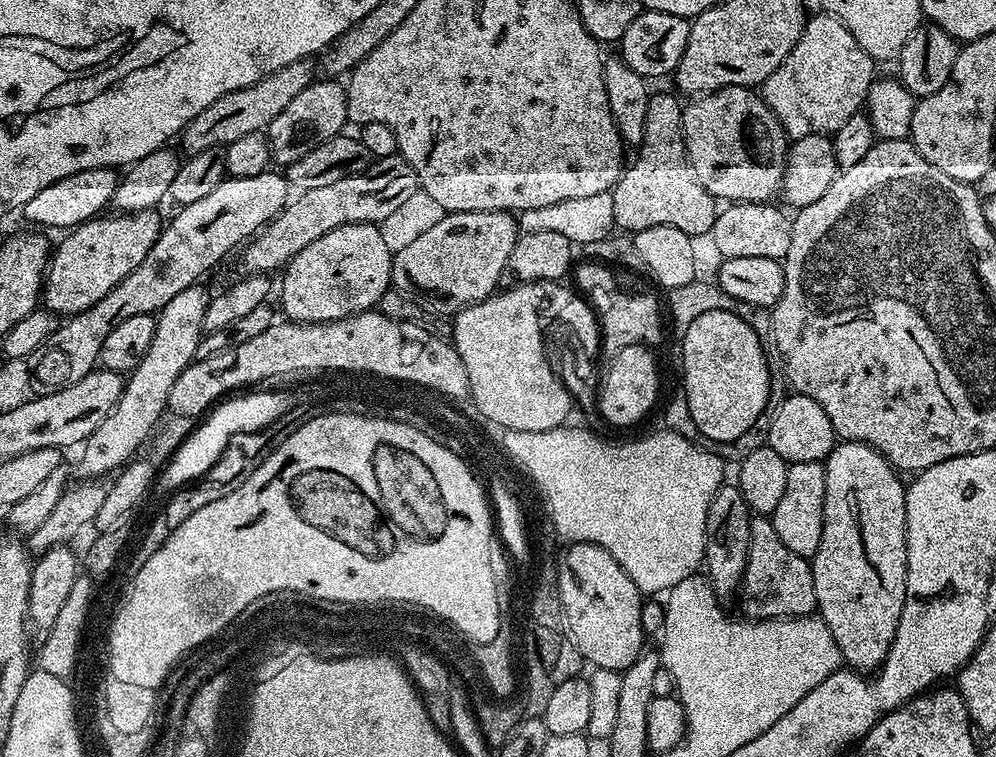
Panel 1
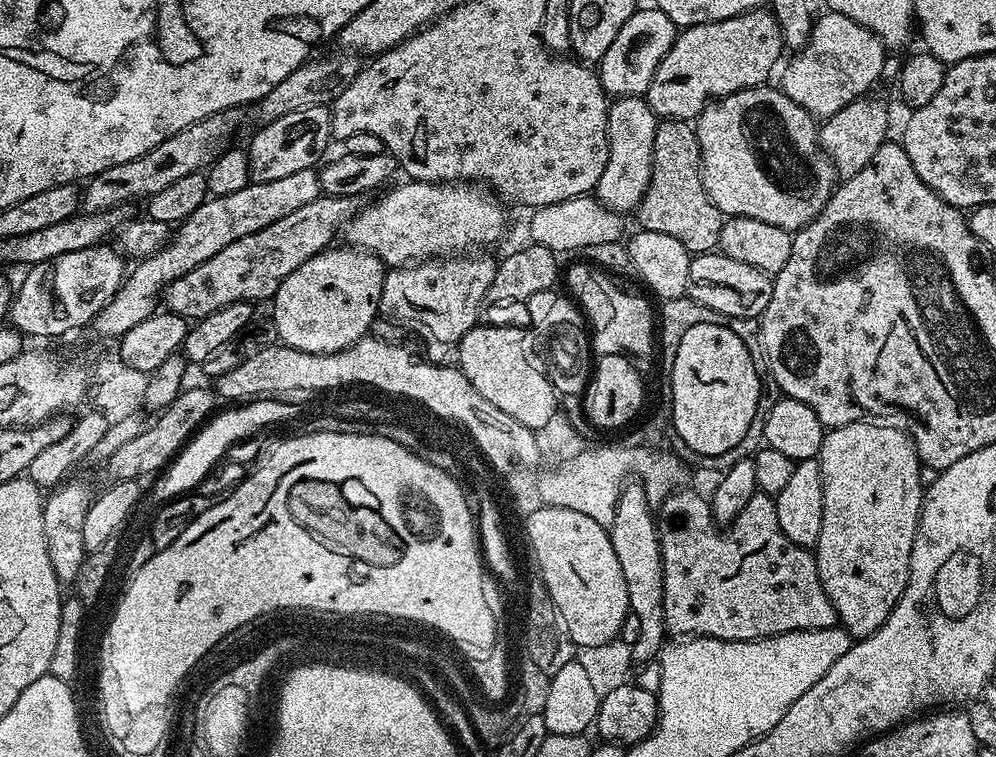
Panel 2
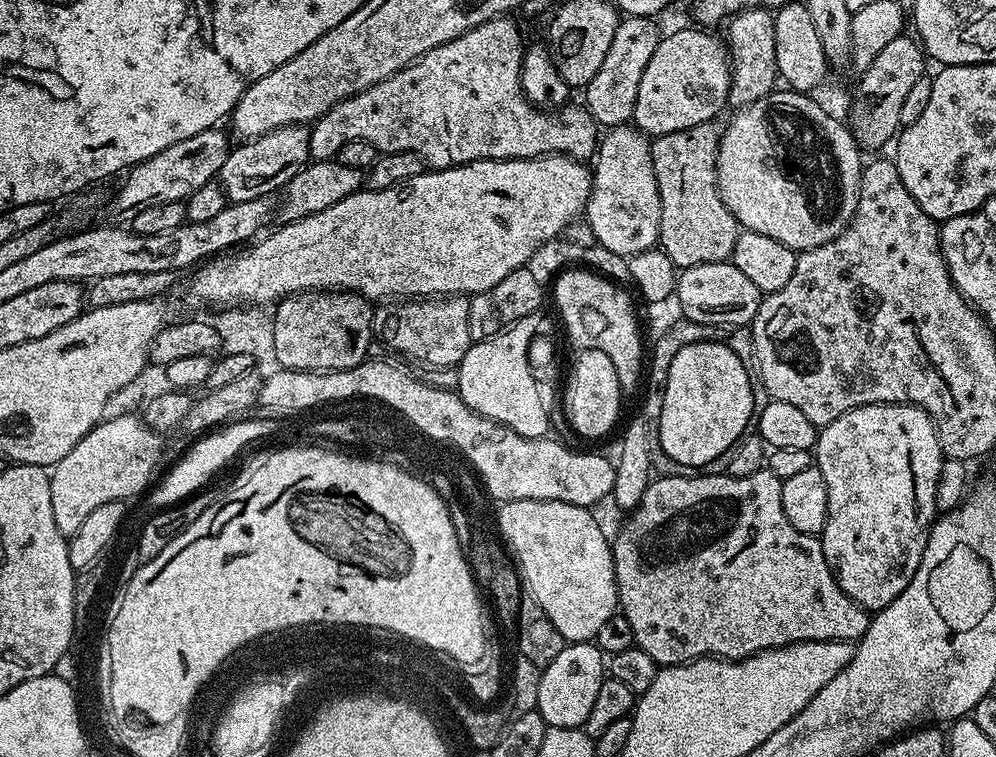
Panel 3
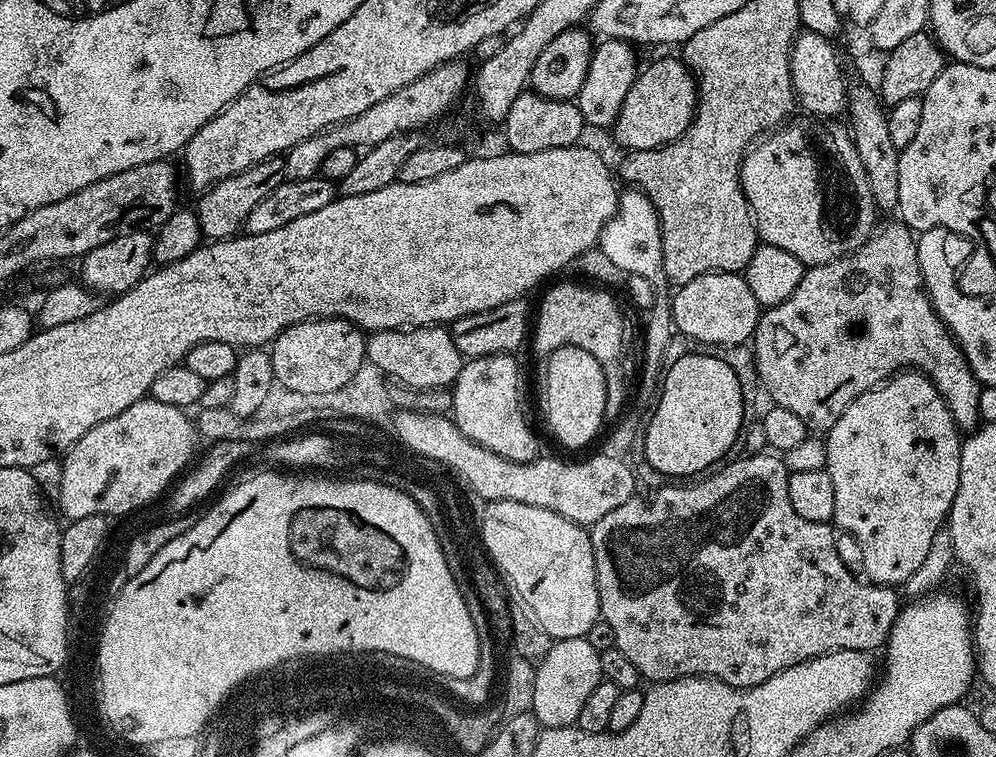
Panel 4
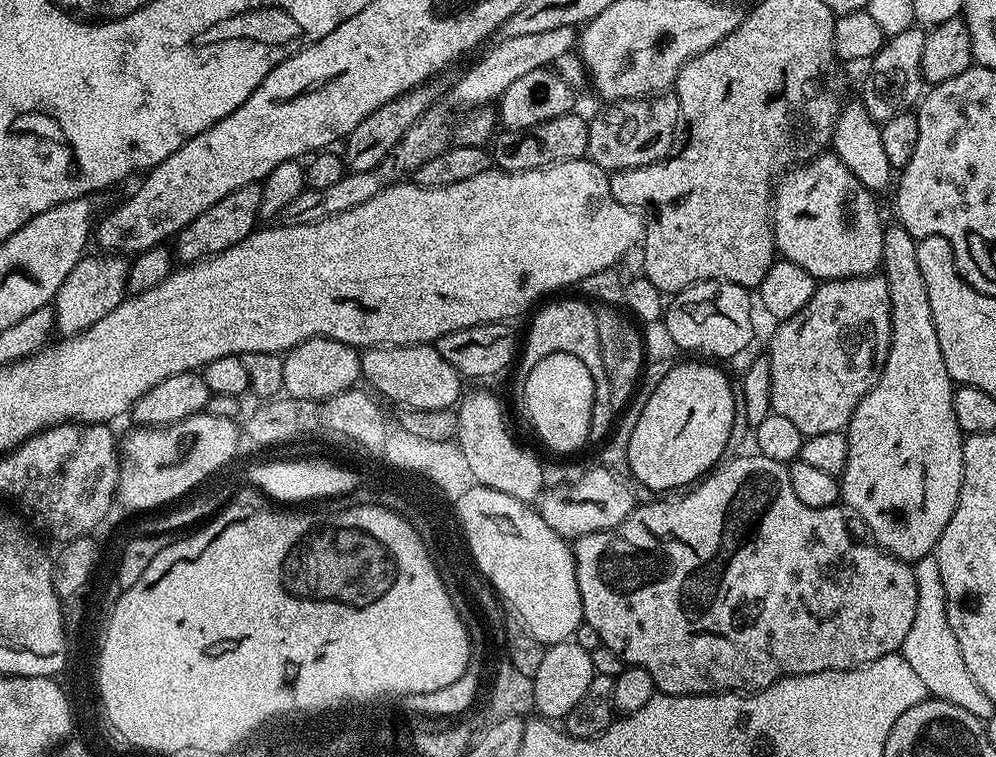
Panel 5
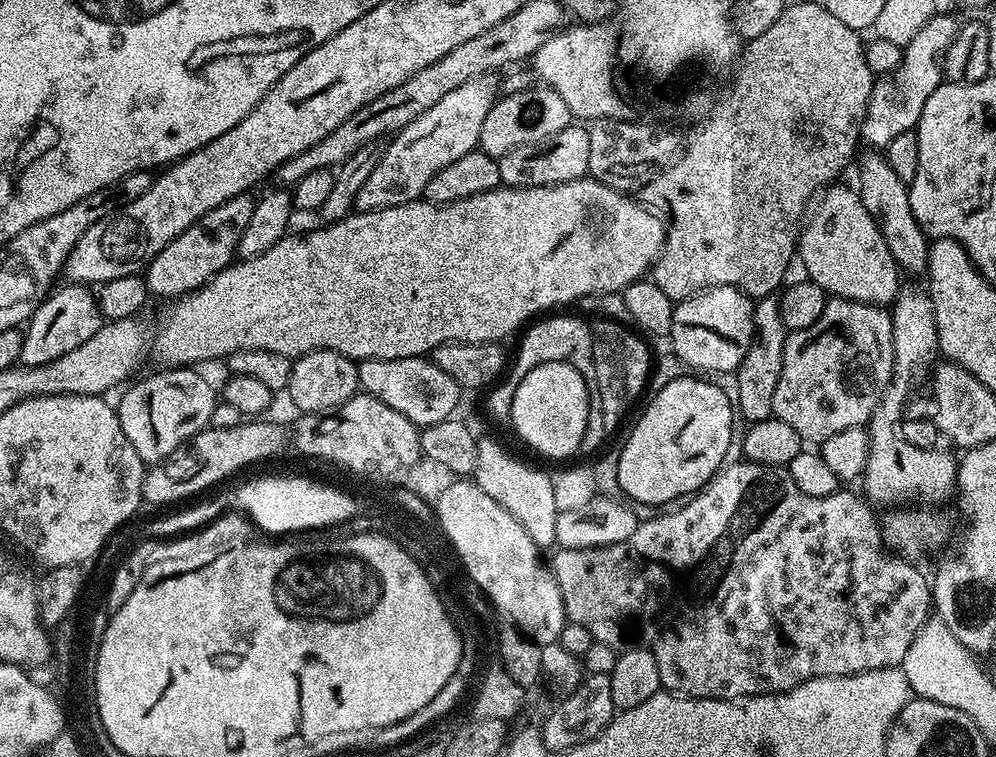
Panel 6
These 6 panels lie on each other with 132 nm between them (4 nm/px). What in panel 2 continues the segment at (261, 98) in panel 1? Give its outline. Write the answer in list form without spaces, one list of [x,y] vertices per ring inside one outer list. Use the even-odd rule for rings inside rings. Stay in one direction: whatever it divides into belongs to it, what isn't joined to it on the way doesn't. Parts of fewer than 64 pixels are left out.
[[[228,108],[225,112],[210,114],[178,130],[178,134],[170,134],[166,142],[158,142],[158,146],[154,146],[154,150],[146,150],[142,158],[130,158],[130,162],[118,162],[118,166],[102,170],[83,185],[83,211],[105,212],[111,208],[121,208],[129,205],[130,200],[147,198],[158,194],[158,190],[166,190],[166,186],[170,186],[170,182],[177,178],[207,169],[221,149],[231,141],[228,139],[239,130],[240,123],[246,120],[245,113],[244,116],[242,113],[240,108]]]

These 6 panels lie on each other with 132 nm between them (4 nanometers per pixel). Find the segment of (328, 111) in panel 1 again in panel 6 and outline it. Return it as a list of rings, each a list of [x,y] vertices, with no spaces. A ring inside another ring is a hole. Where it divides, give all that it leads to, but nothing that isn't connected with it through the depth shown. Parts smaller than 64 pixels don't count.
[[[251,195],[235,196],[222,206],[214,206],[210,214],[202,214],[194,226],[182,230],[174,242],[170,242],[160,253],[153,256],[146,265],[146,283],[153,297],[168,296],[179,298],[201,288],[213,276],[233,263],[238,253],[238,242],[242,242],[242,234],[246,234],[246,225],[250,222],[250,214],[254,214],[256,200]]]

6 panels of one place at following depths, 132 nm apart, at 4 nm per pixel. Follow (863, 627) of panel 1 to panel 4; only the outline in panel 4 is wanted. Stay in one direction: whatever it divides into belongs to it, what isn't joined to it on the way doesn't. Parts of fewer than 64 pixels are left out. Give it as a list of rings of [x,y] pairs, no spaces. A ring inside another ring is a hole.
[[[919,370],[897,372],[895,376],[888,377],[877,388],[866,390],[866,394],[854,398],[854,402],[850,402],[850,406],[846,406],[846,410],[842,410],[842,418],[838,418],[838,422],[834,422],[834,426],[828,429],[824,445],[826,446],[826,470],[830,474],[830,482],[834,482],[834,514],[832,520],[841,533],[843,533],[842,531],[849,532],[856,539],[856,544],[860,547],[860,560],[864,563],[865,573],[863,572],[863,575],[871,583],[904,586],[918,566],[925,561],[934,534],[946,524],[948,511],[951,510],[954,498],[958,494],[961,443],[962,432],[961,429],[957,428],[956,419],[952,417],[952,411],[948,409],[948,404],[934,386],[931,378],[925,376]]]

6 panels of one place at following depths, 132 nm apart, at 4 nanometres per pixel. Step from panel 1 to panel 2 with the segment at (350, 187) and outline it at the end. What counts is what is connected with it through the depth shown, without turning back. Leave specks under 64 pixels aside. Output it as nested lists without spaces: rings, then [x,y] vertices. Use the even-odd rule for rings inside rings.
[[[321,194],[314,198],[314,202],[306,202],[306,206],[294,210],[294,214],[286,214],[286,218],[270,222],[270,226],[254,234],[246,234],[246,238],[238,238],[238,242],[230,242],[230,246],[218,250],[214,258],[206,258],[202,266],[194,266],[190,274],[174,278],[174,282],[170,282],[164,290],[163,307],[183,320],[195,322],[239,300],[271,301],[286,277],[294,274],[302,262],[329,247],[335,241],[332,239],[339,232],[341,235],[342,229],[352,221],[357,211],[357,197]]]

